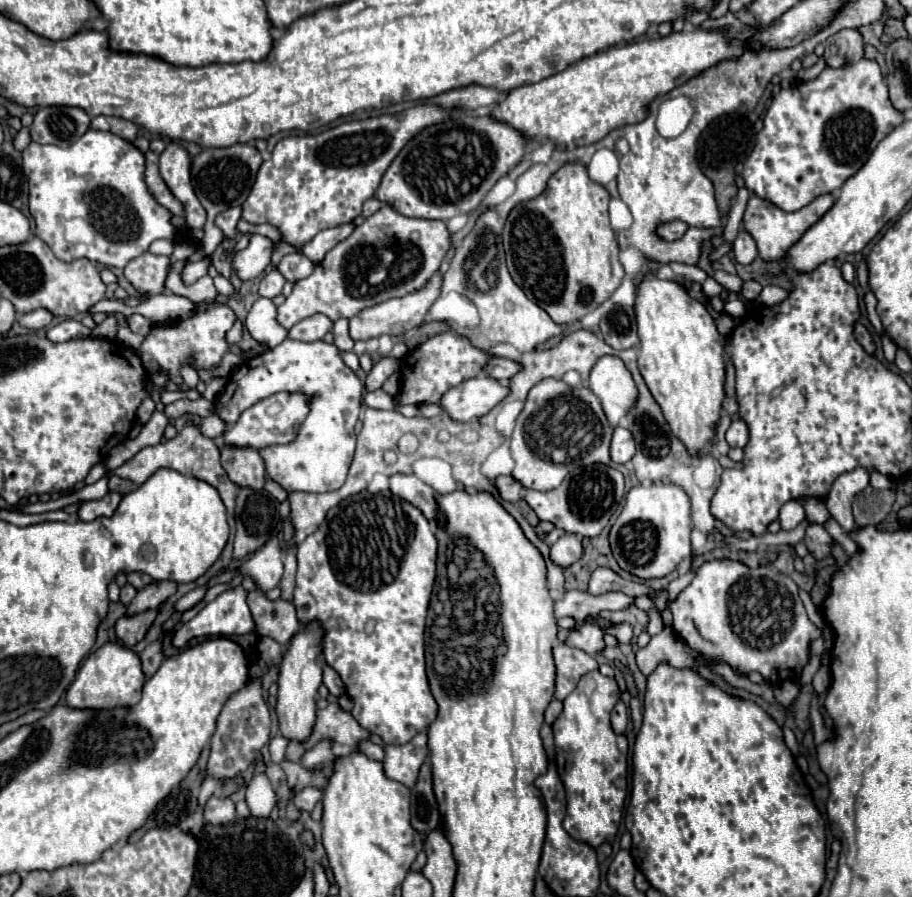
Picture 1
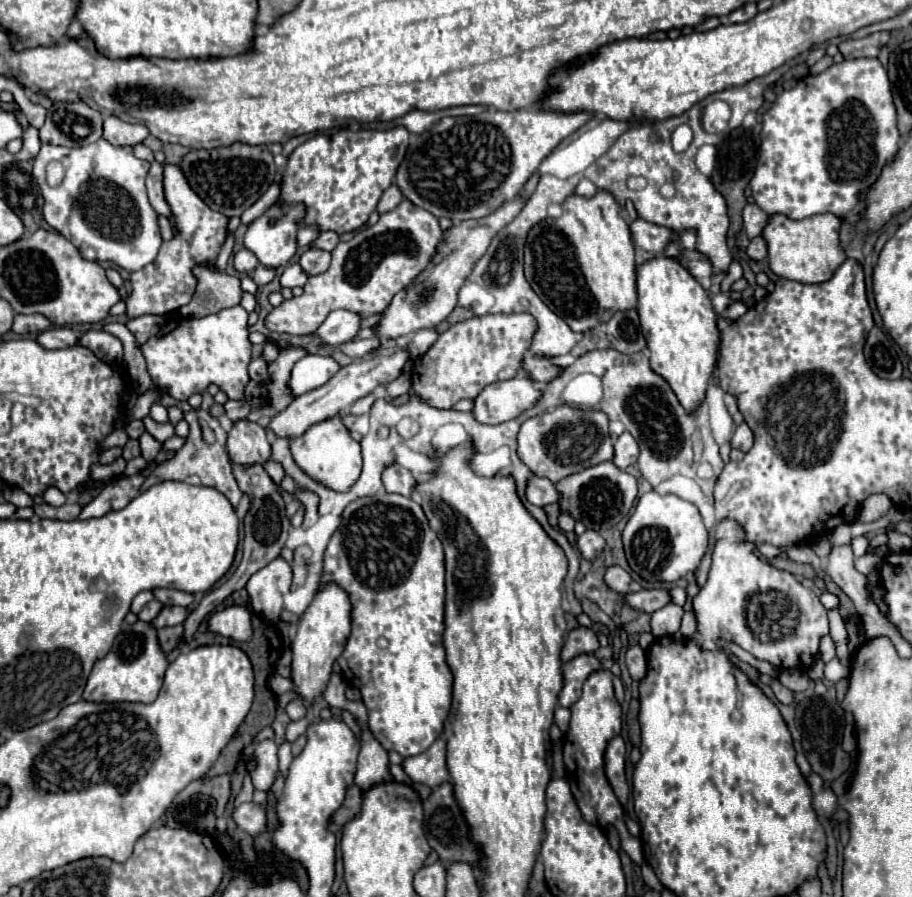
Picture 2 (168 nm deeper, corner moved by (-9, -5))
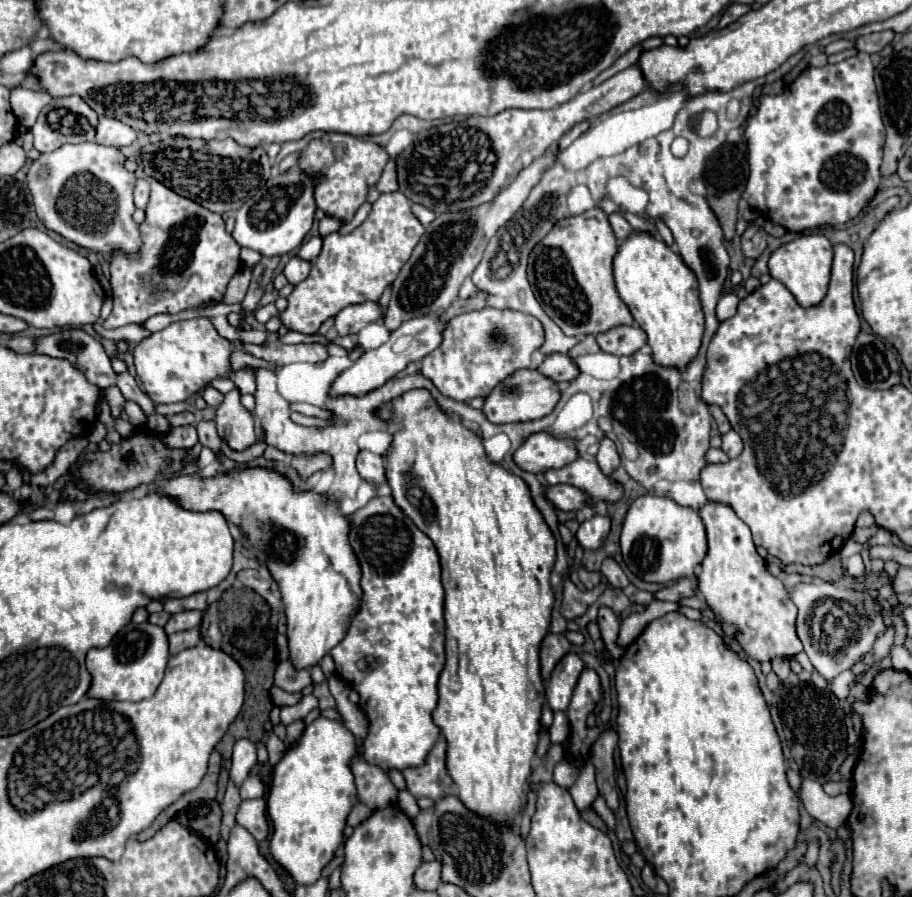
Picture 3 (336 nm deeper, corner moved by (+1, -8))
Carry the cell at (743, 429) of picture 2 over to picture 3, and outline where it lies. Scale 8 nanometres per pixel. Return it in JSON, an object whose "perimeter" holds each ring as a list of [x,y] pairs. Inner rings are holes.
{"perimeter":[[[730,429],[726,435],[722,435],[722,451],[728,457],[738,457],[742,453],[742,439],[736,431]]]}

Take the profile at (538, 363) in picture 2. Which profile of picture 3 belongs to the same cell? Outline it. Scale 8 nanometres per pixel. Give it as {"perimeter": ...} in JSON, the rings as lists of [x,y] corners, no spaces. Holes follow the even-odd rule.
{"perimeter":[[[554,353],[554,355],[548,355],[546,361],[538,367],[538,371],[554,381],[572,381],[578,377],[578,367],[576,363],[572,361],[570,355],[560,355],[560,353]]]}

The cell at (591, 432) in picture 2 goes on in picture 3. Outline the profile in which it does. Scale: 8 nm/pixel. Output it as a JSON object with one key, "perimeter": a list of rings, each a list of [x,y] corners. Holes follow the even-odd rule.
{"perimeter":[[[548,433],[530,435],[514,453],[514,461],[520,469],[530,473],[544,473],[548,469],[560,469],[578,459],[578,449],[572,439],[556,439]]]}

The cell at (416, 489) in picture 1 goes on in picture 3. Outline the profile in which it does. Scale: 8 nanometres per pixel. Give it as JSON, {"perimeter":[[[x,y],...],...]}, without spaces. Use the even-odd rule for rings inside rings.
{"perimeter":[[[360,451],[356,457],[356,467],[362,479],[366,481],[374,481],[378,485],[386,483],[386,465],[384,465],[384,457],[374,455],[370,451]]]}

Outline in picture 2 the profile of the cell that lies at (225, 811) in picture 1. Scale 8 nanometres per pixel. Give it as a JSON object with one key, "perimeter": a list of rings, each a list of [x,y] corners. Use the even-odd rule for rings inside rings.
{"perimeter":[[[254,802],[240,804],[238,808],[234,808],[232,820],[236,822],[236,826],[240,830],[248,832],[250,836],[258,836],[266,828],[266,812],[264,812],[264,806],[256,806]]]}

